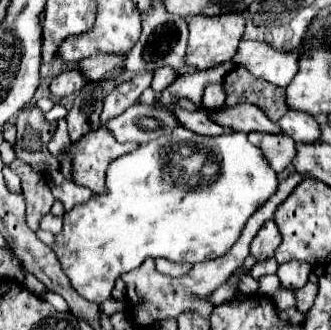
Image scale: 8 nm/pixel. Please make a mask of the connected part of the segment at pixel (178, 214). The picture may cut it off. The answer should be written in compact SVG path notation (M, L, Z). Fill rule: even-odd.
M178 128L172 134L166 134L146 146L140 146L136 152L116 158L112 166L108 166L106 186L108 186L106 196L104 194L94 196L86 204L78 204L72 212L64 214L64 230L56 236L52 248L76 292L82 298L96 304L110 298L114 280L120 274L138 268L146 256L152 258L162 256L172 262L190 262L190 264L222 256L240 238L248 218L278 190L278 176L272 170L272 166L268 166L268 160L264 158L262 150L248 142L246 134L230 132L216 138L208 138L194 134L186 128ZM174 142L178 144L194 142L196 146L208 148L212 160L220 162L218 178L206 186L196 186L196 188L176 182L172 172L168 170L168 158L166 158L166 152L170 152Z

